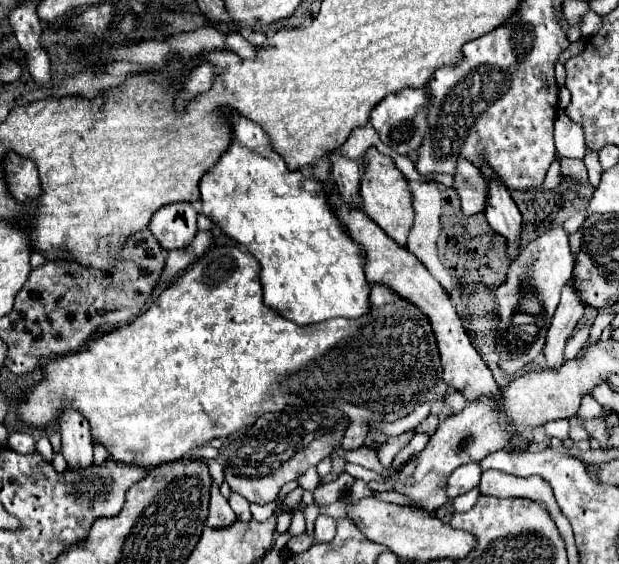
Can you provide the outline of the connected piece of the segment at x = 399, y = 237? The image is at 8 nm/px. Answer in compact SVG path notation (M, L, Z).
M369 147L363 155L363 175L359 185L359 197L361 197L361 209L399 245L407 241L407 233L413 223L413 211L411 211L411 193L407 187L407 179L397 171L391 157L381 155L375 147Z

